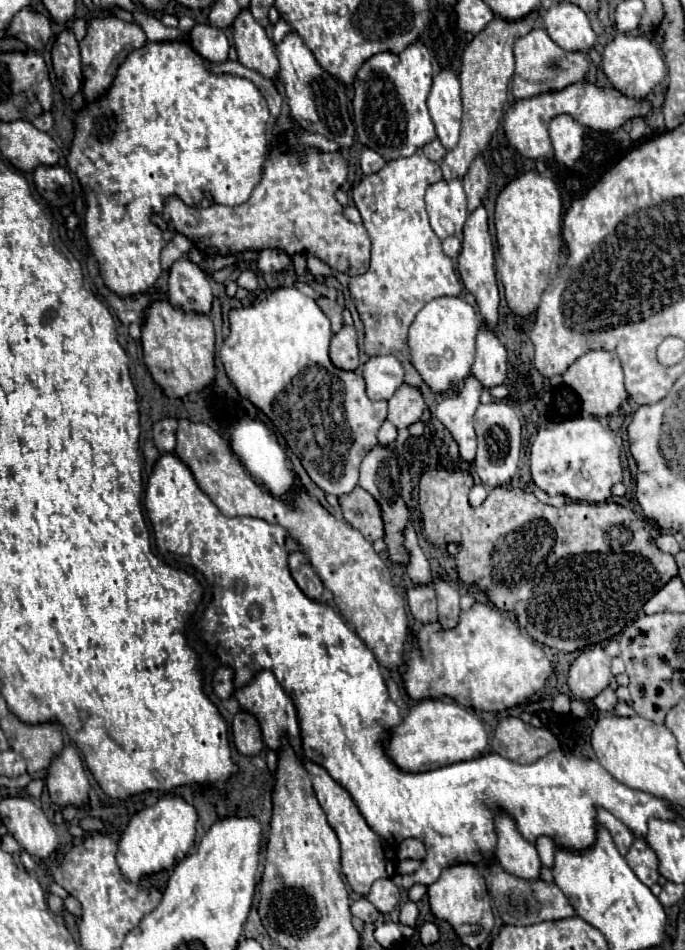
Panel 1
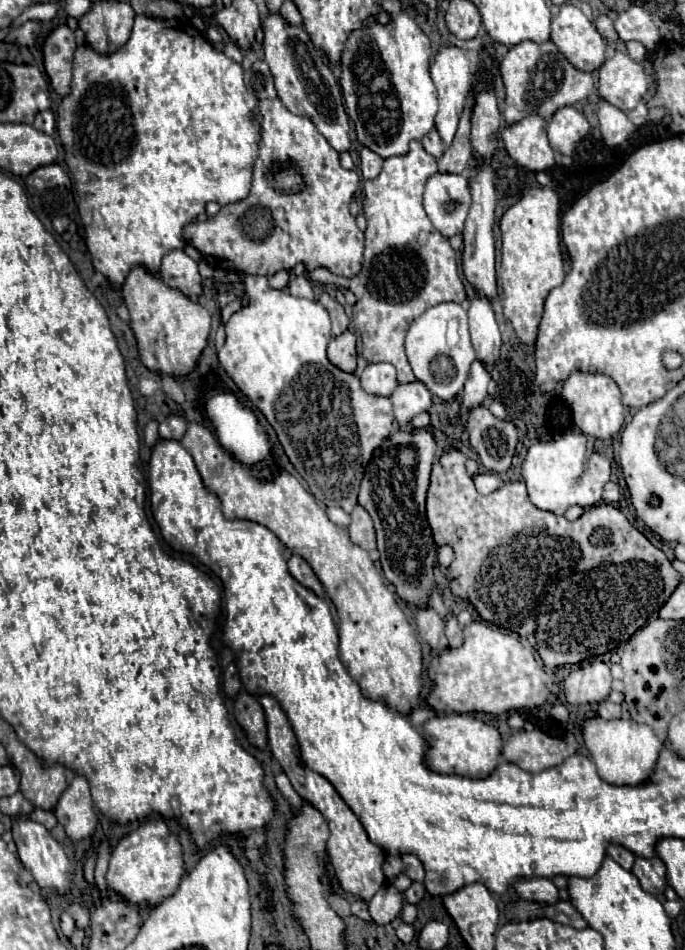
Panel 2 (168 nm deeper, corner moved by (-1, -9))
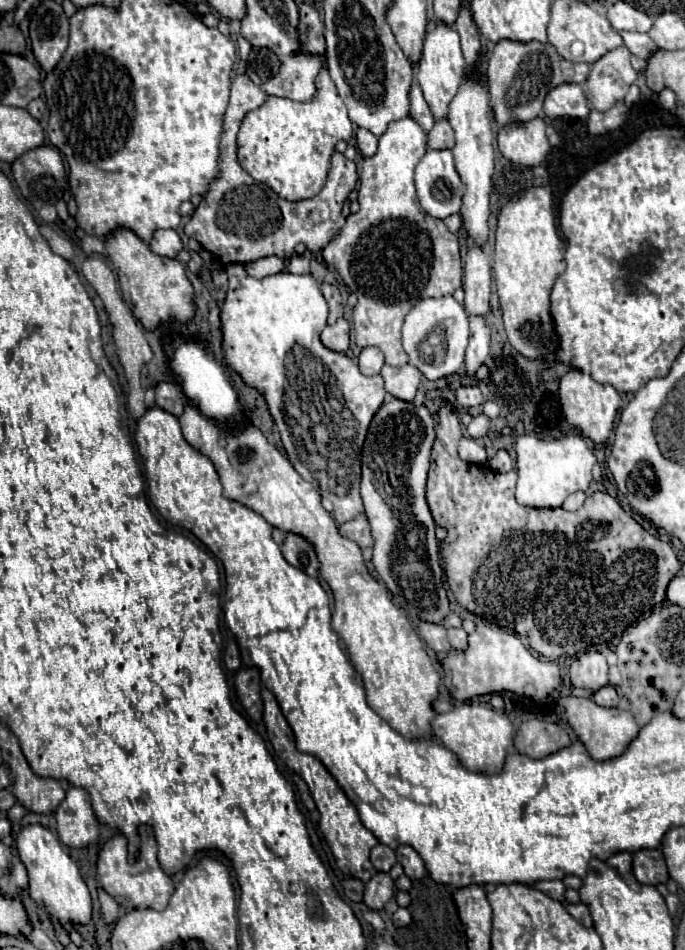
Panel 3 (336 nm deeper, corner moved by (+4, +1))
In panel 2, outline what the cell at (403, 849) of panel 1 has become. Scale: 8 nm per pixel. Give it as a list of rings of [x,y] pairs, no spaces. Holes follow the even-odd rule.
[[[407,854],[407,856],[403,856],[403,868],[405,868],[405,874],[411,878],[411,880],[423,880],[423,876],[425,876],[425,872],[423,872],[423,864],[421,864],[421,860],[417,858],[417,856],[411,856],[411,854]]]

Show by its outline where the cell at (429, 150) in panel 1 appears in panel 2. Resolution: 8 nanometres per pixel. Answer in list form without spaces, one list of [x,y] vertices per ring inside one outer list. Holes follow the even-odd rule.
[[[433,128],[429,134],[425,134],[425,136],[421,138],[421,142],[423,142],[425,150],[427,150],[431,156],[435,156],[435,158],[439,158],[439,156],[443,154],[443,150],[445,150],[445,144],[441,142],[441,138],[439,138],[439,134],[437,134],[435,128]]]

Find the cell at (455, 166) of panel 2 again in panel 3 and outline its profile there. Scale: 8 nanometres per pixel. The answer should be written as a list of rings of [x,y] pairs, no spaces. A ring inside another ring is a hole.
[[[436,122],[434,128],[430,130],[430,140],[428,146],[432,150],[452,150],[454,148],[454,130],[448,122]]]

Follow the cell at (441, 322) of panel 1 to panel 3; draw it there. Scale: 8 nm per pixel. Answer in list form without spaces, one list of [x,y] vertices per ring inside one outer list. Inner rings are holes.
[[[454,296],[426,298],[420,300],[404,320],[402,326],[402,346],[410,358],[410,364],[416,366],[428,380],[446,378],[462,370],[464,350],[468,344],[468,316],[460,302]]]

